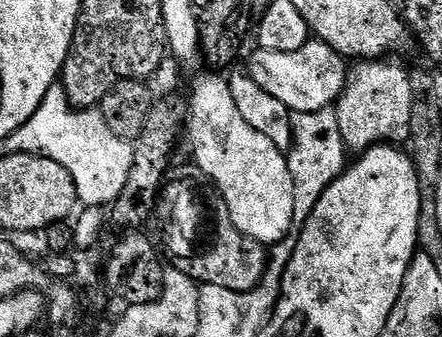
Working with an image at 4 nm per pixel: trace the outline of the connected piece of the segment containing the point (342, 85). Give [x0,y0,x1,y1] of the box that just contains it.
[244,39,347,114]

